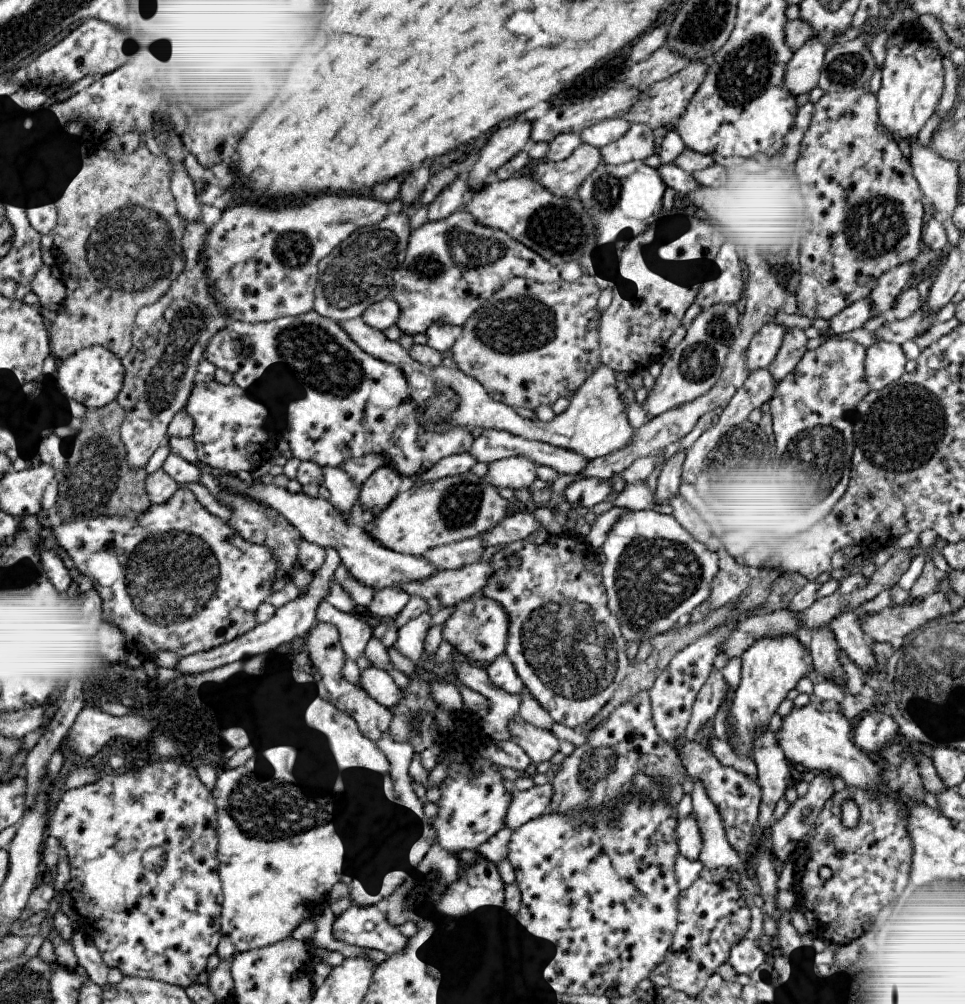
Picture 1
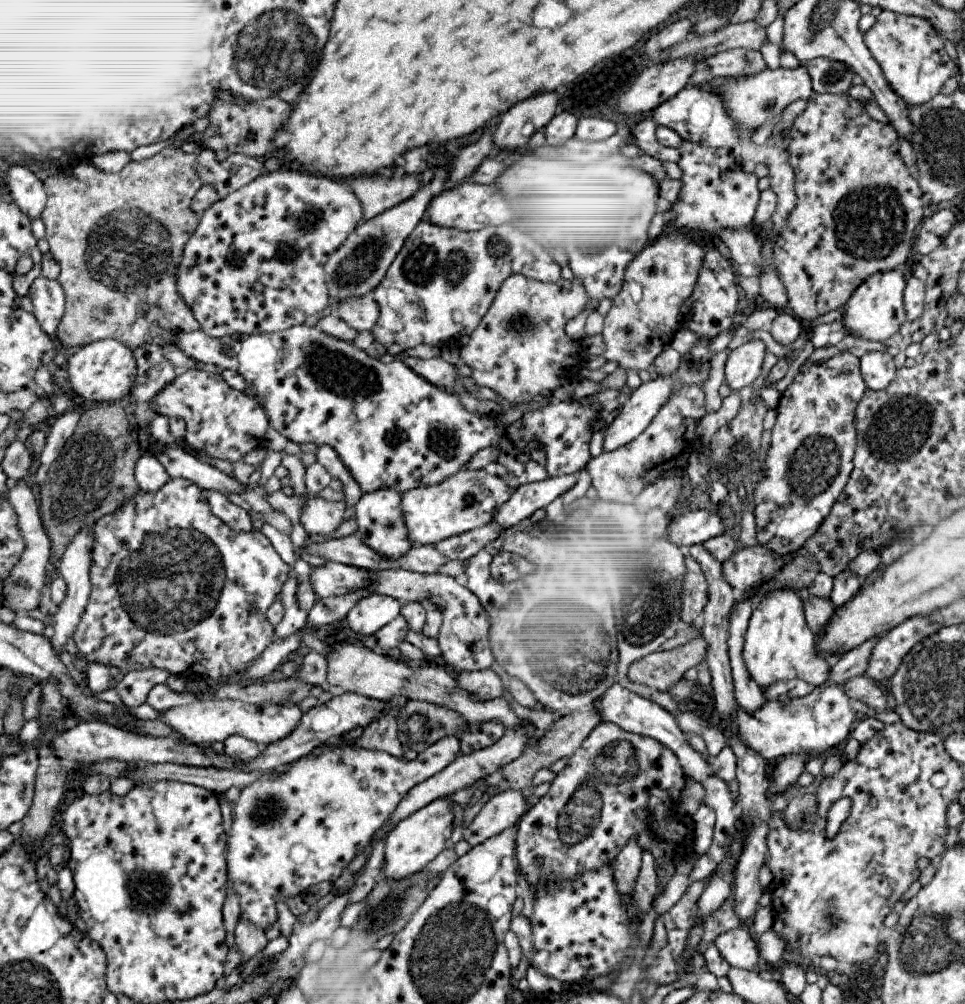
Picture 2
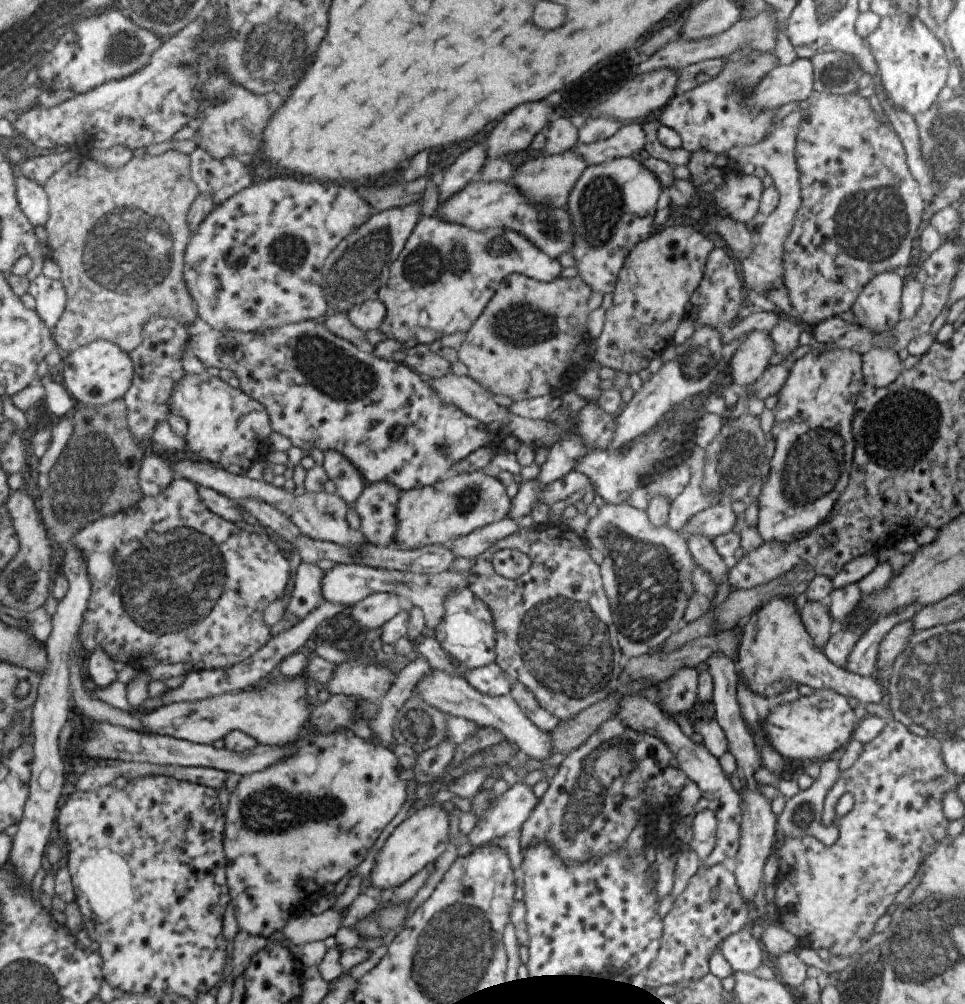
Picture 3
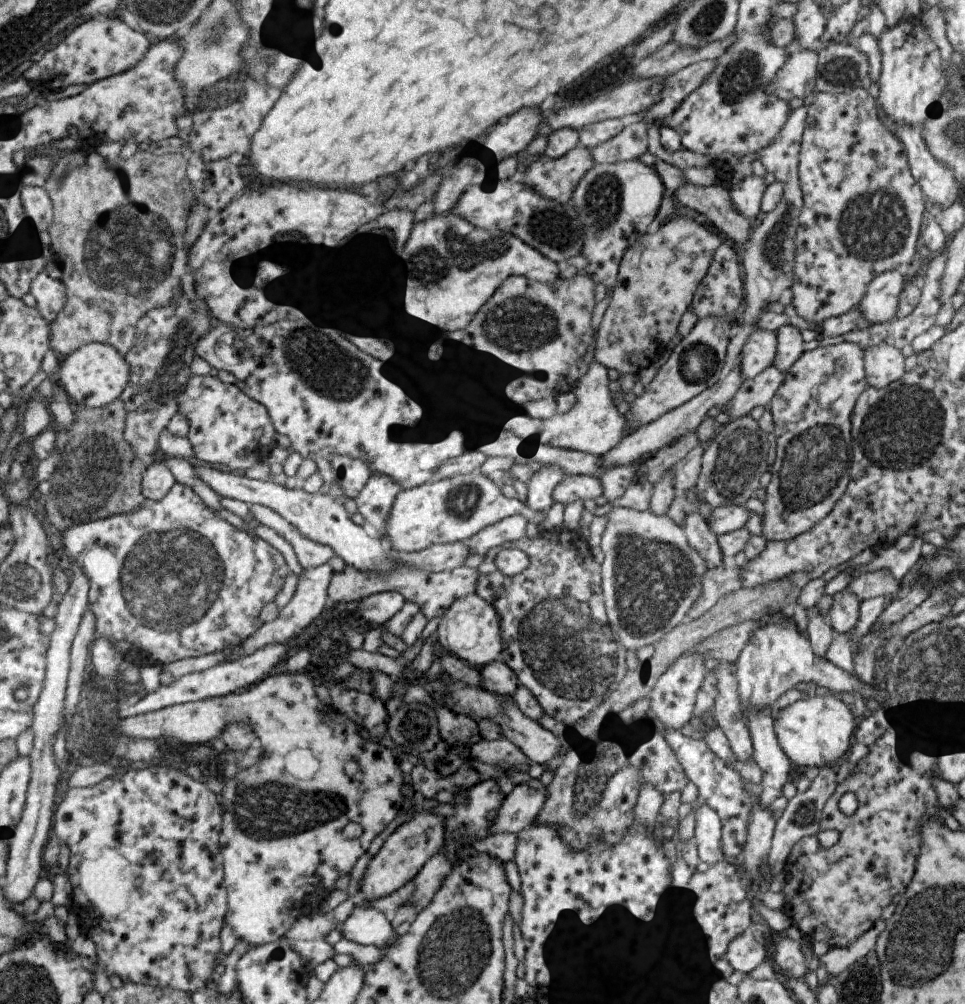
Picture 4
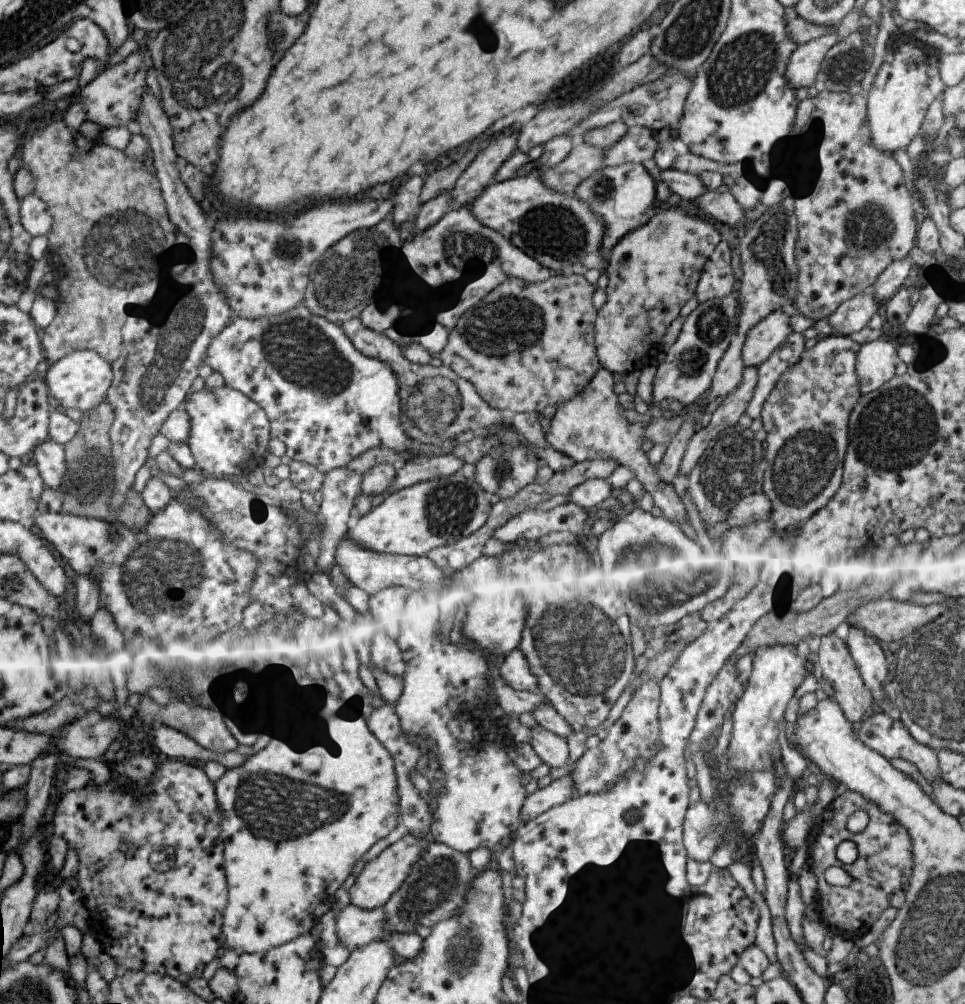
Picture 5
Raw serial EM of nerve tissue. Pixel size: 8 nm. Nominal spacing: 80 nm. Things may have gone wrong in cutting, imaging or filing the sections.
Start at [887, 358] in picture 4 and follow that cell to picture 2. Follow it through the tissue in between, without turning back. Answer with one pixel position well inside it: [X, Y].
[877, 369]

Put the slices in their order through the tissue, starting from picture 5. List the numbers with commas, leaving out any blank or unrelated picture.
5, 1, 4, 3, 2

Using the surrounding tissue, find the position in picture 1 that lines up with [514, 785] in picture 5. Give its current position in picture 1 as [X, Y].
[506, 786]

